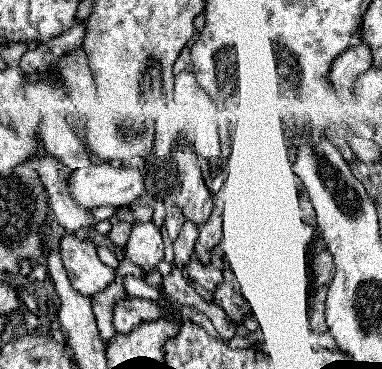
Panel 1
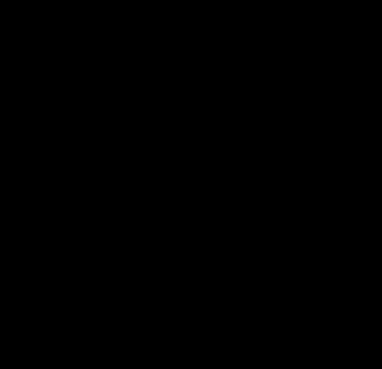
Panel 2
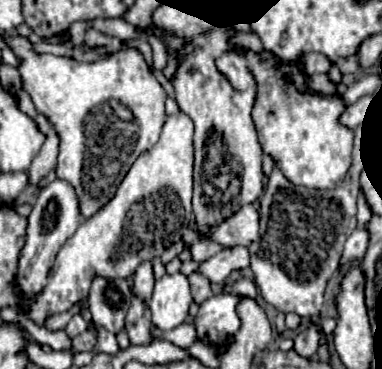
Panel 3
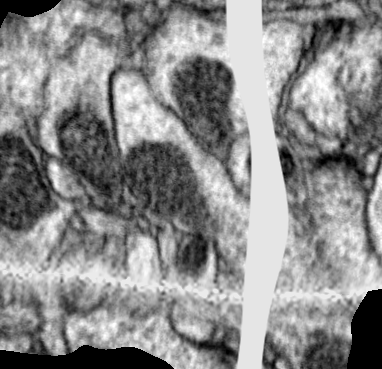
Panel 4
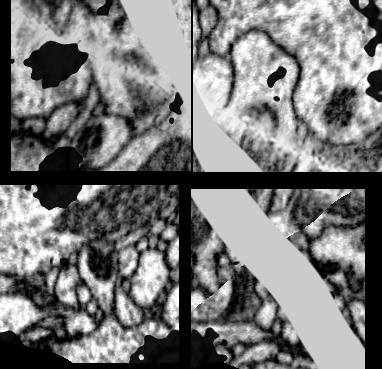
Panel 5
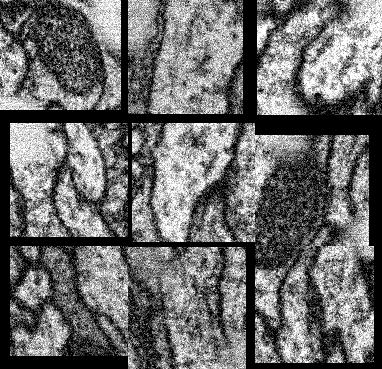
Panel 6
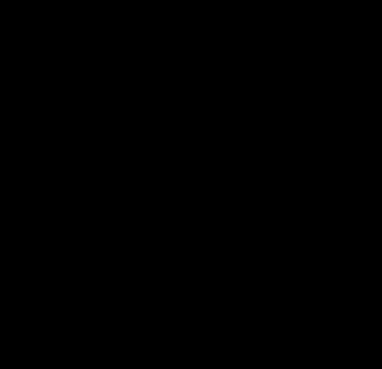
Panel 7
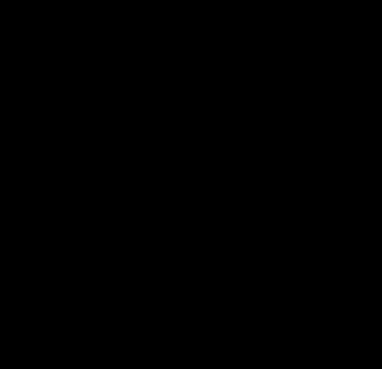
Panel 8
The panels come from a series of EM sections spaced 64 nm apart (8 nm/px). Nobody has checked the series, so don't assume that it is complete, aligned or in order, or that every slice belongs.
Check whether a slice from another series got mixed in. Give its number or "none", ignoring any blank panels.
6

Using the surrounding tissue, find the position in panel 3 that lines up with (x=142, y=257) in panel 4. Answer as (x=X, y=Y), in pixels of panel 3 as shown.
(x=171, y=300)

